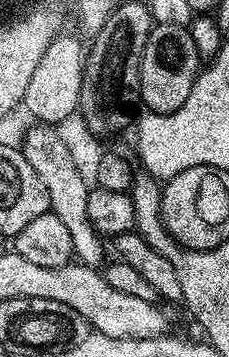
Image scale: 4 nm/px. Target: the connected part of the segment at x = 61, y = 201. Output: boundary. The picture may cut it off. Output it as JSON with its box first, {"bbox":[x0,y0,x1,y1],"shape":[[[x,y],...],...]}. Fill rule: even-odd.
{"bbox":[22,123,104,268],"shape":[[[36,123],[34,127],[23,136],[22,154],[29,162],[29,166],[37,170],[37,178],[45,182],[45,190],[49,190],[50,211],[55,212],[57,218],[61,218],[61,222],[65,222],[65,227],[69,229],[69,234],[73,238],[74,259],[80,264],[88,264],[91,268],[99,268],[104,263],[104,241],[87,217],[89,184],[83,181],[83,172],[79,169],[71,148],[55,133],[58,131],[54,127],[40,123]]]}

